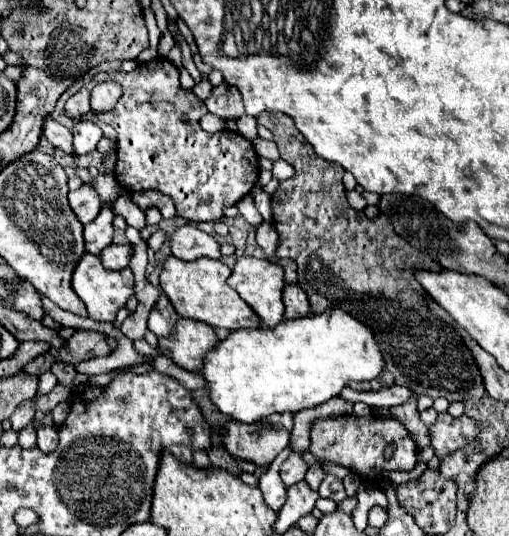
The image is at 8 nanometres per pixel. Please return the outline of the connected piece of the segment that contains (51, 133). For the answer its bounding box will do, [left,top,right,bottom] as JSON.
[43,117,75,155]

